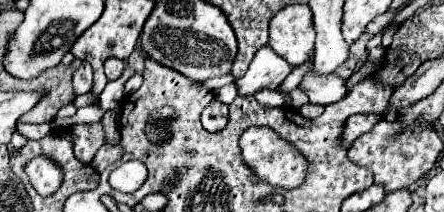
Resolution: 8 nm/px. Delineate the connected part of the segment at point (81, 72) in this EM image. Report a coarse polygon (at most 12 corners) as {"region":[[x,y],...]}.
{"region":[[89,62],[73,74],[73,92],[87,94],[93,84]]}

